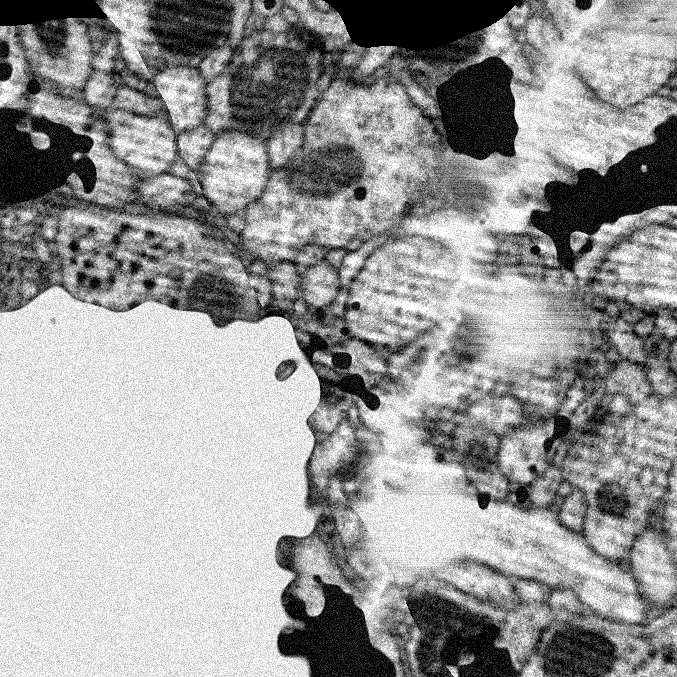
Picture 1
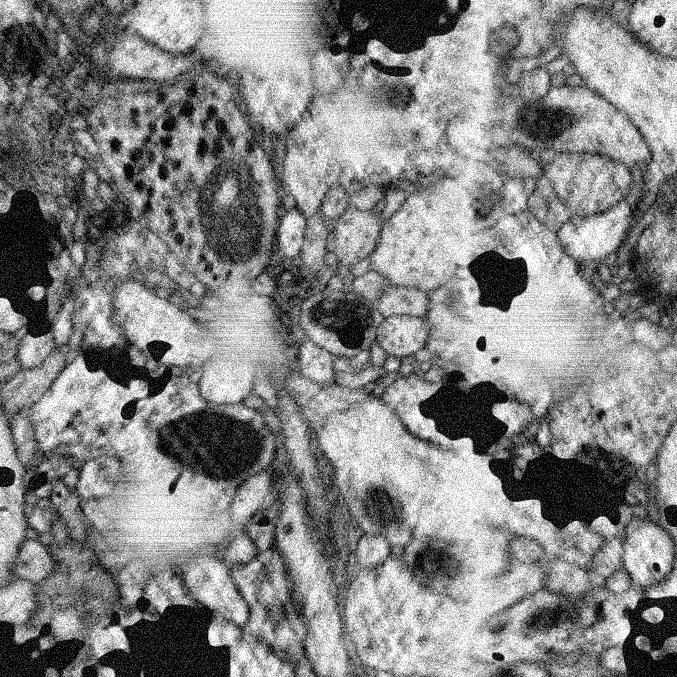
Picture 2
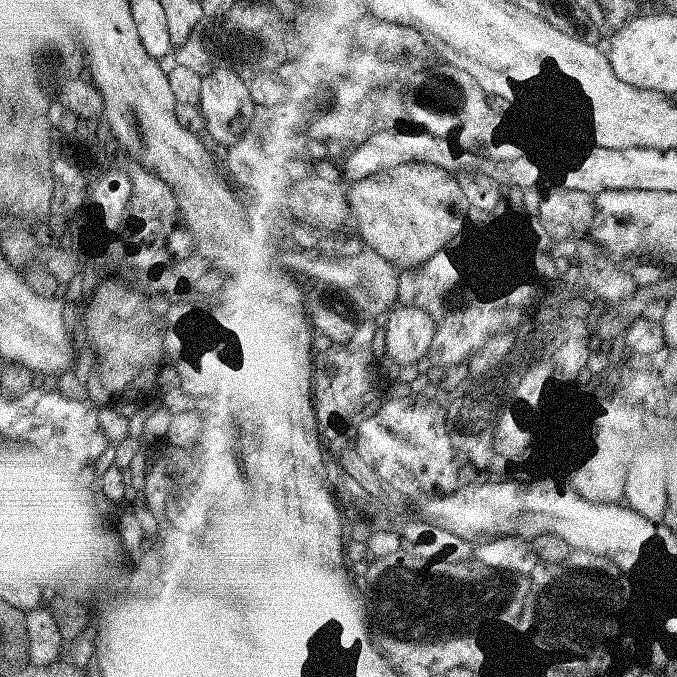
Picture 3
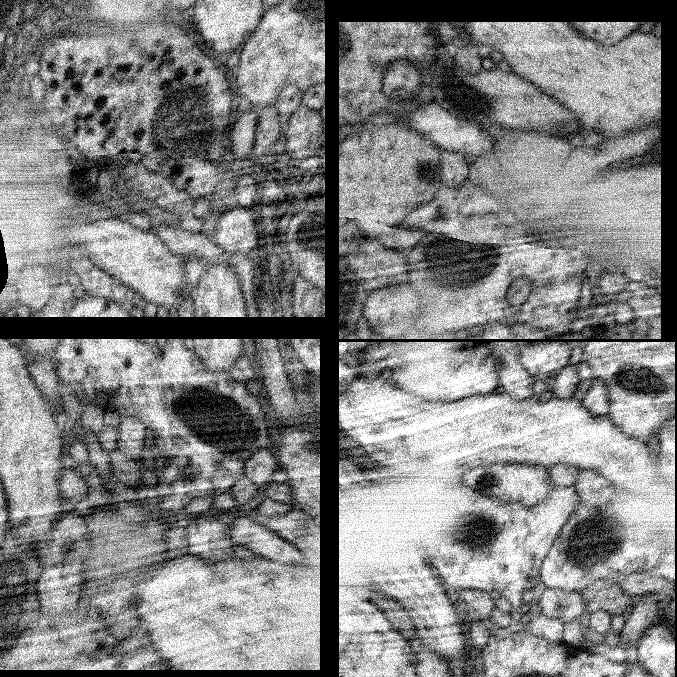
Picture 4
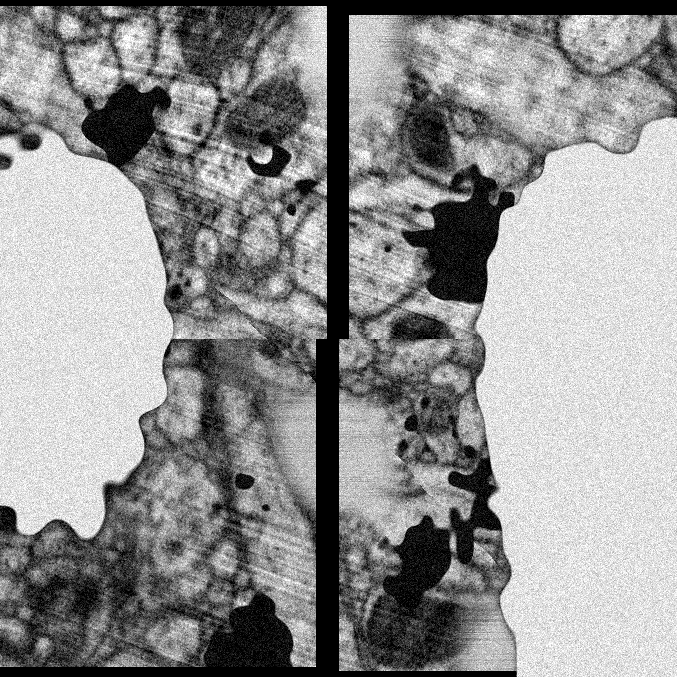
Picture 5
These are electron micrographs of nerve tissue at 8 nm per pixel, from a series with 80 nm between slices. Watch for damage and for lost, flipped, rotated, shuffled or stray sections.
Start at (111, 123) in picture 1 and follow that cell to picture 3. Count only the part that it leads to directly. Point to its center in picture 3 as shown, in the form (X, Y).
(151, 22)

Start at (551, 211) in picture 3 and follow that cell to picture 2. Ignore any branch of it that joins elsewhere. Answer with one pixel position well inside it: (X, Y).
(588, 185)

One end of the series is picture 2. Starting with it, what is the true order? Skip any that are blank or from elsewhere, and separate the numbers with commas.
2, 4, 1, 5, 3

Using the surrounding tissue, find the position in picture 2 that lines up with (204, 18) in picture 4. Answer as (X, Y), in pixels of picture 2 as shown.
(249, 79)

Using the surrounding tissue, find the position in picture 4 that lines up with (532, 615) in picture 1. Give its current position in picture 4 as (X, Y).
(552, 501)

